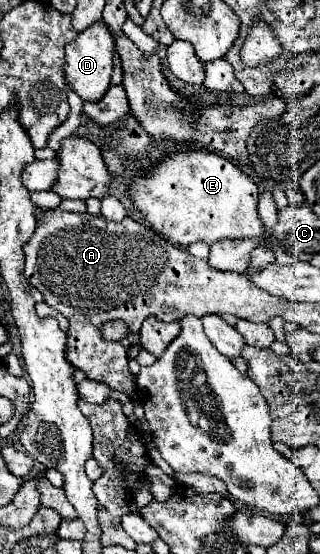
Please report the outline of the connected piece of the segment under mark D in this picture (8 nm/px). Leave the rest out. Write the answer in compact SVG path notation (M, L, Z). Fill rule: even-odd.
M102 19L94 21L94 25L90 25L82 33L78 33L78 37L66 45L66 83L84 101L102 99L102 95L110 87L114 53L116 53L116 43L114 43L114 37L112 37L106 21L102 21Z

